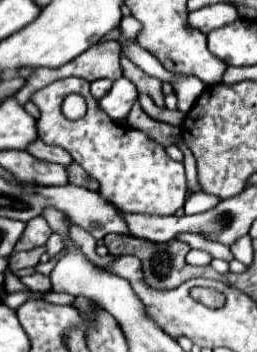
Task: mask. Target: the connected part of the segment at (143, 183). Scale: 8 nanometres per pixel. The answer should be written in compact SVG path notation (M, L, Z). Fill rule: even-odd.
M66 78L52 82L32 96L32 102L40 108L38 138L42 138L46 144L64 148L74 162L78 162L94 180L98 180L98 194L116 208L156 216L168 216L180 210L186 200L184 164L172 160L164 146L152 140L146 132L130 128L128 124L118 126L112 118L106 118L106 114L98 110L98 102L90 96L88 86L90 84L82 78ZM74 92L82 92L88 104L88 110L80 120L68 120L62 114L62 100Z

